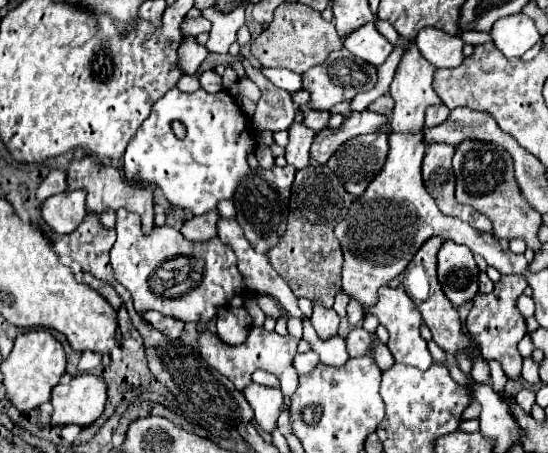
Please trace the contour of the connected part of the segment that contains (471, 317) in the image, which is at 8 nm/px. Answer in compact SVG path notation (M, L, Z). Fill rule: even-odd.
M508 275L502 277L492 293L478 293L472 301L472 309L466 319L466 327L472 339L478 343L482 357L486 361L498 361L506 371L506 377L512 381L522 381L522 355L518 353L516 345L526 335L526 321L516 307L516 299L524 293L528 282L524 275Z

